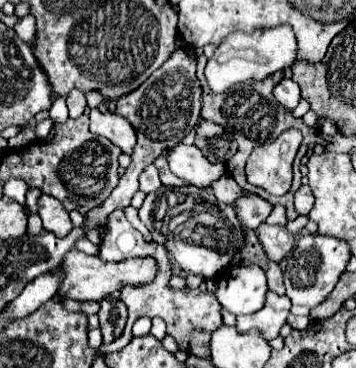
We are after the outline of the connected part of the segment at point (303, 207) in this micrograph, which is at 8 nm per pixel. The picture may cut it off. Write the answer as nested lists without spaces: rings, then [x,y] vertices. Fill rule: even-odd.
[[[303,185],[295,193],[295,211],[297,211],[297,215],[307,215],[311,211],[311,207],[313,207],[313,201],[315,201],[315,197],[313,197],[311,189],[307,185]]]

